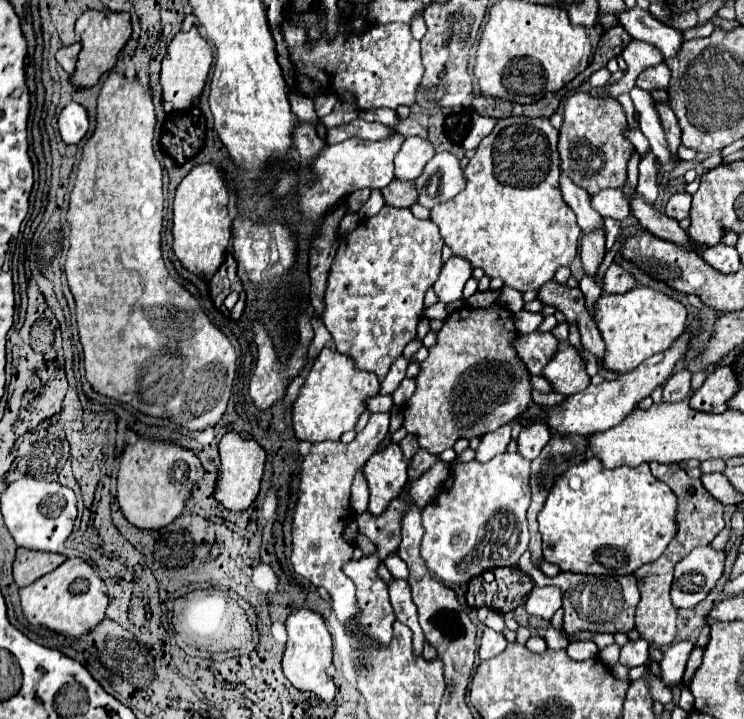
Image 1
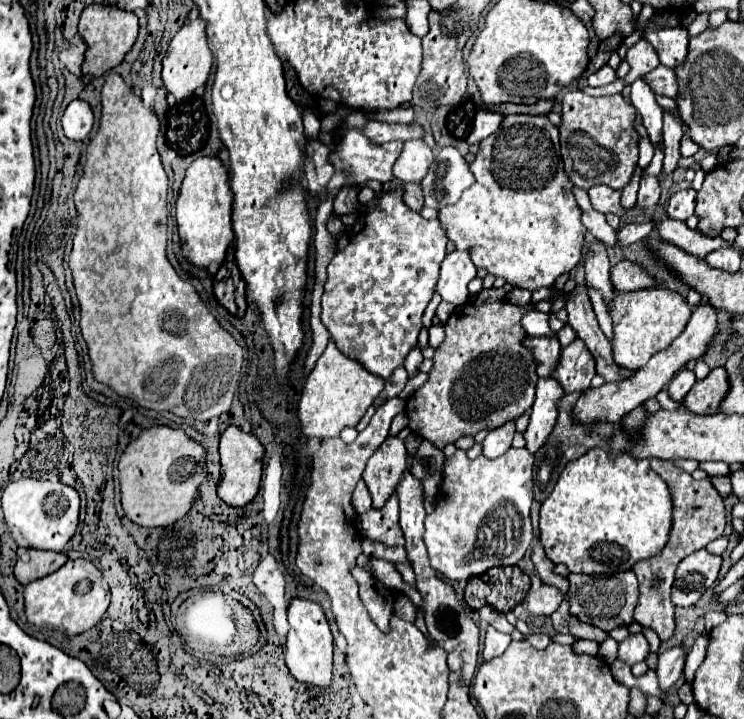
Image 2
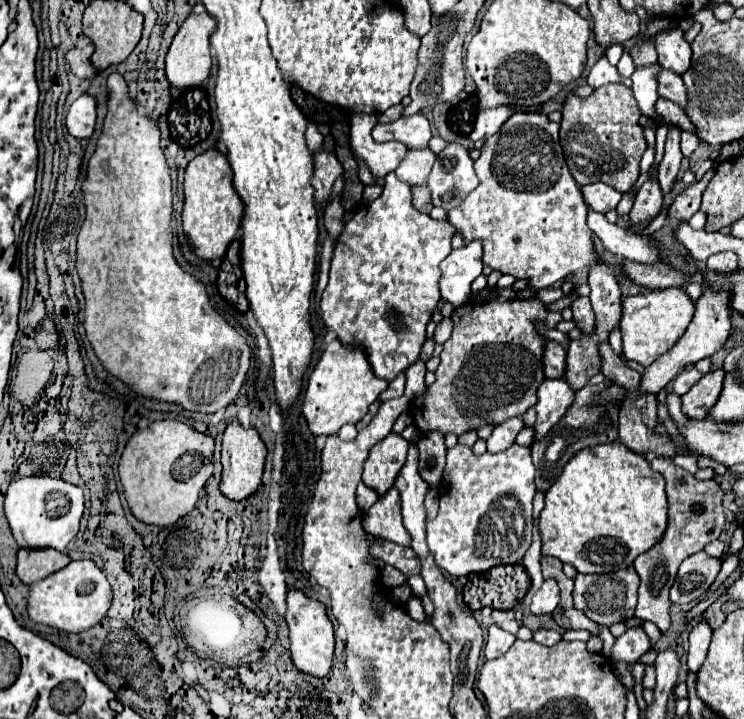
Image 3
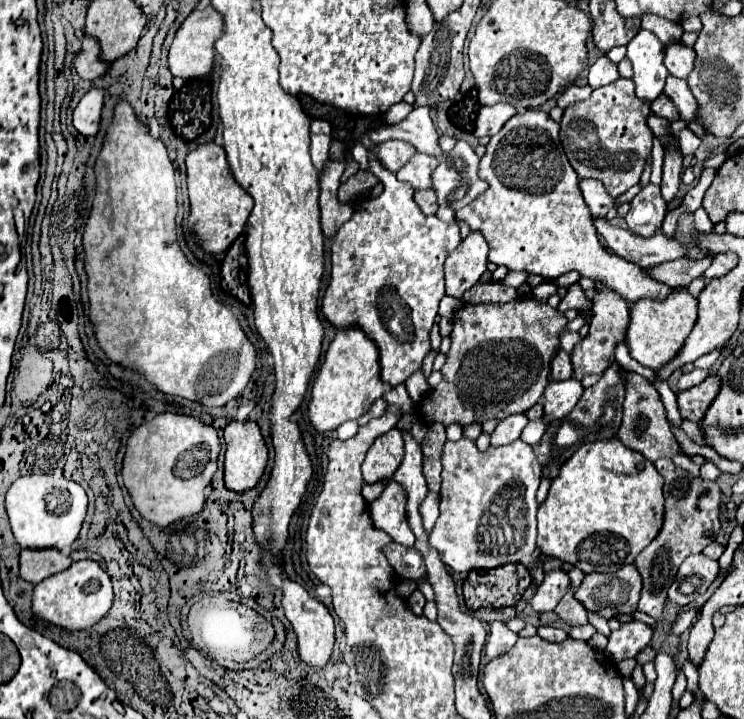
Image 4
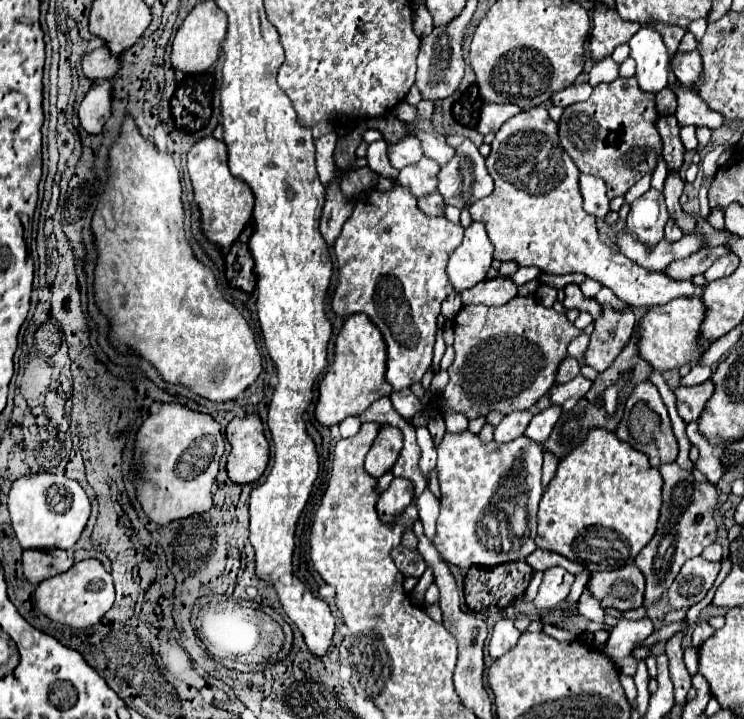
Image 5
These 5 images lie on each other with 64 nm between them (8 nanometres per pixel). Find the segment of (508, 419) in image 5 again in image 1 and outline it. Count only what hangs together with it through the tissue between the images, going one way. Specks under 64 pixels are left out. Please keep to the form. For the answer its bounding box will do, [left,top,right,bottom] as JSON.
[474,426,510,462]

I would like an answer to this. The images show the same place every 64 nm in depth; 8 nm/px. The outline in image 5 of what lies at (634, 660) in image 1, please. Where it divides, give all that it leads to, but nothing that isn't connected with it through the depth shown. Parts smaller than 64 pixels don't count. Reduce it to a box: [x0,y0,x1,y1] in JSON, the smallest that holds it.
[604,618,654,658]

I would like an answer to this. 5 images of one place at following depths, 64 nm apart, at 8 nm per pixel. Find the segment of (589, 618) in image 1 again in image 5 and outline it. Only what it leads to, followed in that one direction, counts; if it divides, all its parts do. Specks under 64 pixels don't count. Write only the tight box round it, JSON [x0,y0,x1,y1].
[586,564,644,612]

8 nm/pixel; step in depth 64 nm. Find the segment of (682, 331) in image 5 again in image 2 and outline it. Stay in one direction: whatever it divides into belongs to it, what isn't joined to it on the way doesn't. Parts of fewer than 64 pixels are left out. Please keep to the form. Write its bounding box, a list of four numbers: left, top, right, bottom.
[608,288,692,370]

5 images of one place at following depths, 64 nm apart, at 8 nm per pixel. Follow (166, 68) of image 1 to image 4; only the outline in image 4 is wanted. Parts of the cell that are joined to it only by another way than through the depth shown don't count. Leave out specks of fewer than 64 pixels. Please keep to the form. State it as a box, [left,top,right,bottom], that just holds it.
[168,6,222,80]

